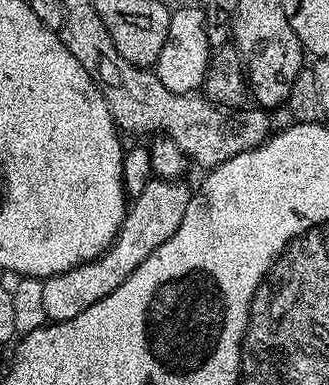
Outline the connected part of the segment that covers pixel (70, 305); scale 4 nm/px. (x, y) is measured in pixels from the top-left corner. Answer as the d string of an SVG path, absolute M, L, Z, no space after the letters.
M152 178L140 195L130 200L123 224L105 251L88 263L42 280L42 304L46 318L60 323L78 317L84 309L89 309L89 305L97 305L101 297L109 297L109 293L113 293L113 289L117 289L117 285L121 285L121 281L125 281L129 273L133 273L133 269L137 269L137 265L153 253L153 249L165 245L165 241L177 233L193 194L192 188L187 188L185 184L174 179Z

